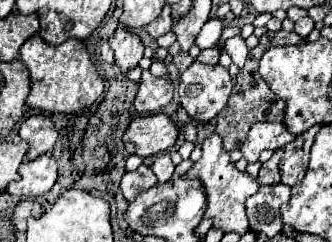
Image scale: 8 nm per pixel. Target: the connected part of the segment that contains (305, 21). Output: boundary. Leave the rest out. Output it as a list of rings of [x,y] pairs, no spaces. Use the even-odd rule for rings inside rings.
[[[302,17],[302,19],[298,19],[296,23],[294,23],[296,27],[294,27],[294,31],[300,35],[300,37],[308,37],[308,33],[314,29],[314,21],[310,19],[310,17]]]

